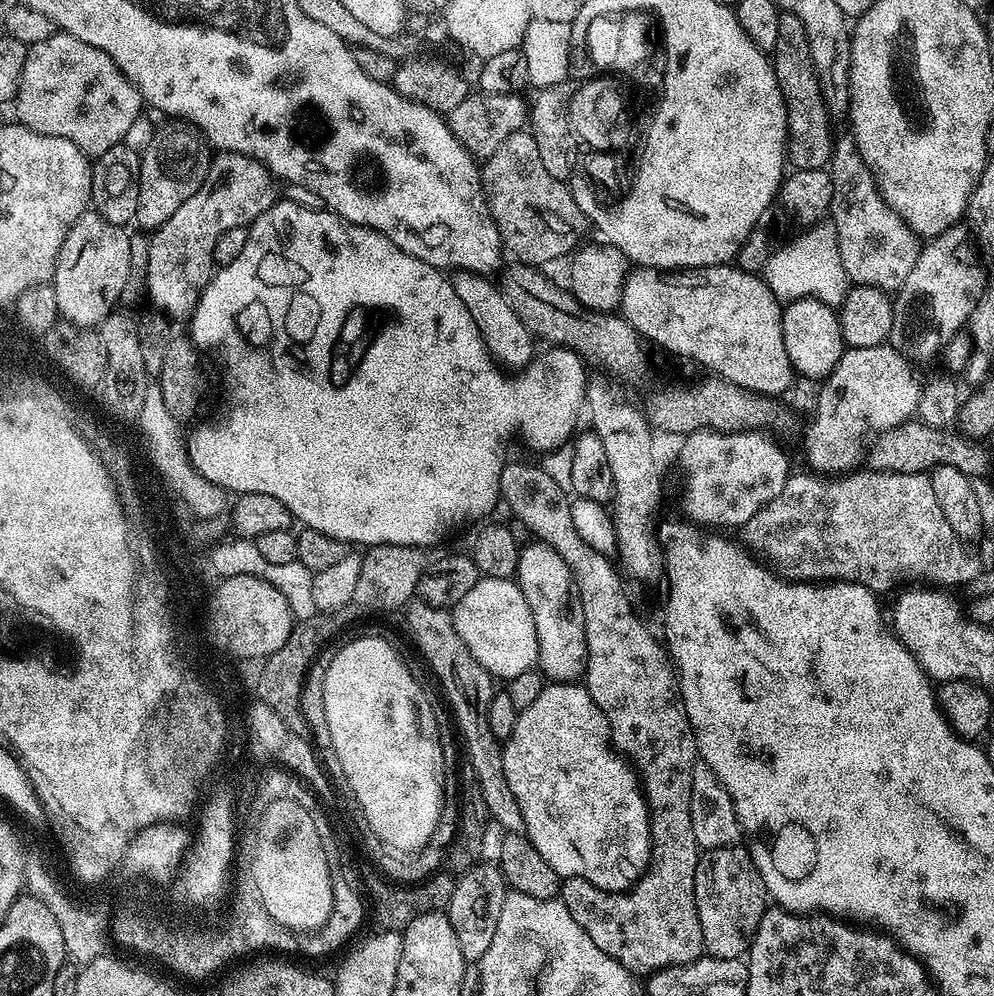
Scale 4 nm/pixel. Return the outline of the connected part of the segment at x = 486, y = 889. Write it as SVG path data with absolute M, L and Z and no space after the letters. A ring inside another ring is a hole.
M481 862L457 879L454 898L450 898L446 915L450 926L454 926L454 934L465 961L479 962L482 954L490 950L494 942L494 930L498 930L498 918L502 915L505 895L504 875L495 863Z

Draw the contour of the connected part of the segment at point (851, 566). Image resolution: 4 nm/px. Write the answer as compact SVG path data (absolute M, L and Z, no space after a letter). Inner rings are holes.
M875 470L857 471L854 475L845 477L844 482L836 482L834 484L822 484L816 482L815 477L789 475L786 486L782 486L782 494L778 494L778 498L774 498L765 508L758 510L758 514L754 514L754 518L750 518L750 522L746 522L742 526L743 543L749 549L755 550L761 557L769 556L771 567L775 569L779 575L786 580L795 580L797 582L843 582L846 584L861 584L863 588L868 588L871 592L883 594L888 592L895 586L898 580L898 574L910 573L912 571L923 570L924 573L934 575L935 583L940 586L952 586L948 584L964 584L967 585L970 580L968 572L971 570L972 562L968 558L965 550L965 541L950 526L950 522L946 520L942 510L939 509L937 497L934 495L931 485L931 478L923 472L915 472L914 474L902 474L901 472L878 472Z

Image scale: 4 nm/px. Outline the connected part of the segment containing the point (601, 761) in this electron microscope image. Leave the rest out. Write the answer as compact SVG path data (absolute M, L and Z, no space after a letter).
M552 682L518 713L504 749L504 773L522 810L528 840L560 877L582 878L604 892L627 892L652 863L652 817L635 767L612 743L608 720L580 682Z

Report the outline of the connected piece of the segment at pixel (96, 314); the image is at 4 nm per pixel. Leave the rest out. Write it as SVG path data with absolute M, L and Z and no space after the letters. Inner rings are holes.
M89 210L83 212L70 226L66 234L66 242L62 242L62 250L56 259L56 270L54 273L54 287L58 294L58 310L61 317L80 328L95 329L101 325L105 318L117 307L120 295L124 287L130 284L130 235L121 225L106 222L95 212Z

